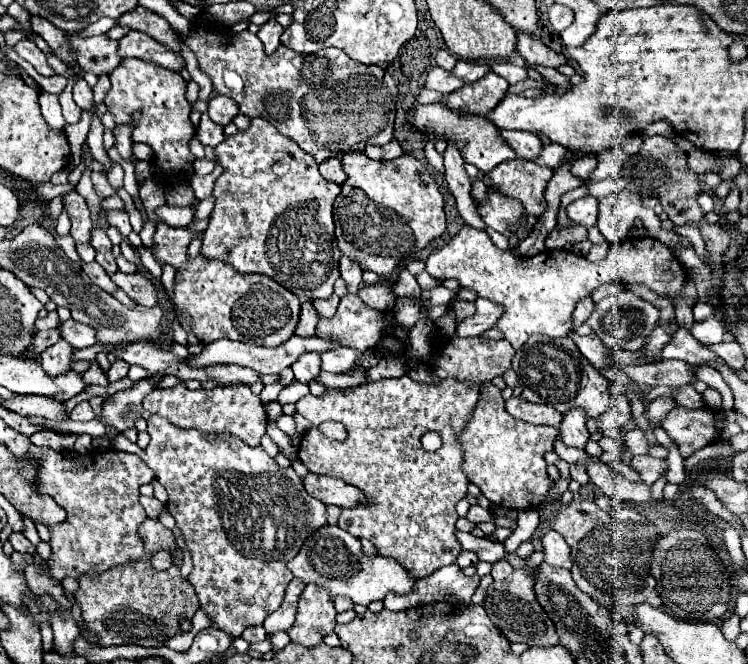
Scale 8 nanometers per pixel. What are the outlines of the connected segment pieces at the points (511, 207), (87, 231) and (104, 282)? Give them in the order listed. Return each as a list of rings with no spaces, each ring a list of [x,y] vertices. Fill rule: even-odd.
[[[489,190],[489,200],[485,204],[479,204],[479,214],[489,228],[509,236],[507,228],[519,226],[523,218],[523,206],[519,200],[507,198],[497,190]]]
[[[71,190],[63,194],[63,206],[67,208],[71,220],[71,236],[75,242],[89,242],[91,240],[91,212],[87,208],[85,198]]]
[[[97,262],[83,264],[83,272],[89,276],[89,280],[91,280],[93,284],[97,284],[99,288],[103,288],[105,292],[115,292],[115,290],[117,290],[117,284],[109,278],[109,274],[107,274]]]

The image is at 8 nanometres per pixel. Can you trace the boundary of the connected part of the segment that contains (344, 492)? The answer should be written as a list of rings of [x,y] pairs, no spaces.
[[[309,472],[303,478],[303,486],[311,496],[319,498],[325,504],[335,504],[341,508],[355,508],[355,506],[369,504],[367,496],[363,496],[363,492],[359,492],[359,488],[355,488],[343,480],[337,480],[337,478],[327,478],[327,476]]]

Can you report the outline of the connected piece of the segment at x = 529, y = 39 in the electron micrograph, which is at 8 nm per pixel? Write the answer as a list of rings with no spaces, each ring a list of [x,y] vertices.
[[[517,34],[517,50],[523,56],[527,66],[539,64],[539,66],[557,68],[557,66],[567,62],[567,58],[563,54],[553,52],[539,38],[533,38],[533,36],[527,36],[527,34]]]

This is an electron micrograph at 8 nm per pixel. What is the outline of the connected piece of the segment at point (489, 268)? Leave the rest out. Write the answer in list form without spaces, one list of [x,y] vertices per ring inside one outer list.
[[[463,226],[461,232],[425,262],[427,274],[439,280],[457,280],[461,288],[475,290],[477,296],[499,304],[505,312],[495,328],[503,332],[503,340],[517,350],[529,336],[543,334],[561,338],[571,332],[571,314],[581,298],[591,296],[601,284],[625,282],[627,286],[647,286],[659,296],[667,296],[673,304],[679,300],[687,284],[687,272],[675,258],[671,248],[657,238],[631,236],[611,244],[609,254],[599,262],[589,262],[569,250],[545,250],[537,256],[515,256],[511,250],[499,250],[485,230]]]

